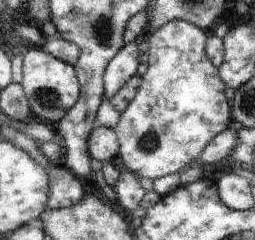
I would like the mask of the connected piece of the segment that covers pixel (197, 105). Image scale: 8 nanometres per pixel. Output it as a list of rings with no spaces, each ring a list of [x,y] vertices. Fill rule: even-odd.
[[[182,20],[169,21],[155,29],[149,38],[149,67],[147,73],[140,77],[140,87],[135,98],[121,113],[119,123],[112,128],[117,135],[119,151],[116,162],[125,171],[131,171],[141,179],[159,179],[161,177],[181,172],[185,165],[191,165],[195,157],[200,157],[217,135],[227,127],[231,119],[232,107],[225,97],[225,84],[220,79],[220,71],[207,55],[208,32]]]

